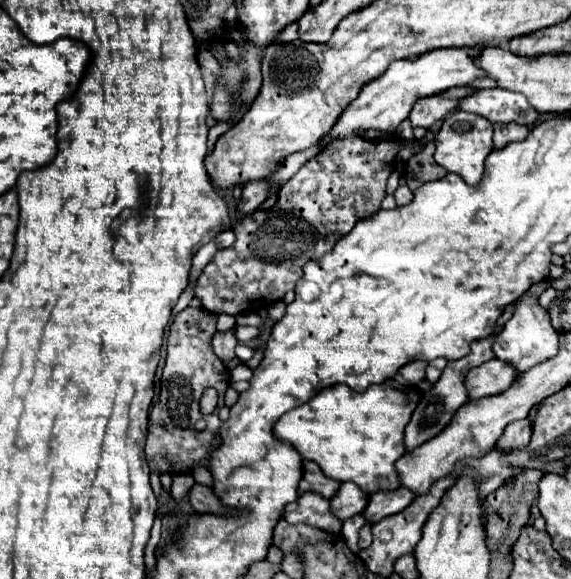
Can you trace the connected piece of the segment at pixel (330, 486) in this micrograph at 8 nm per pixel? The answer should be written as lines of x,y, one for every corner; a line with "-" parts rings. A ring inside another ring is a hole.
303,460
301,492
319,492
323,498
331,498
337,488
339,488
339,482
325,478
323,472
321,472
321,468
317,468
315,462

